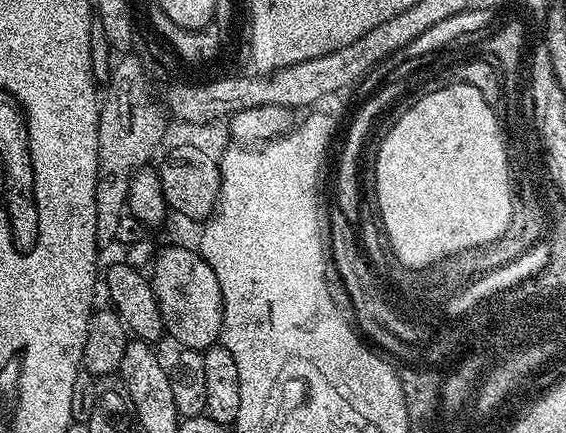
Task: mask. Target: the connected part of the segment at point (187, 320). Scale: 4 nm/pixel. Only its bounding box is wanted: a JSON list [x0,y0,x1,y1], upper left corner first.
[152,244,222,350]

